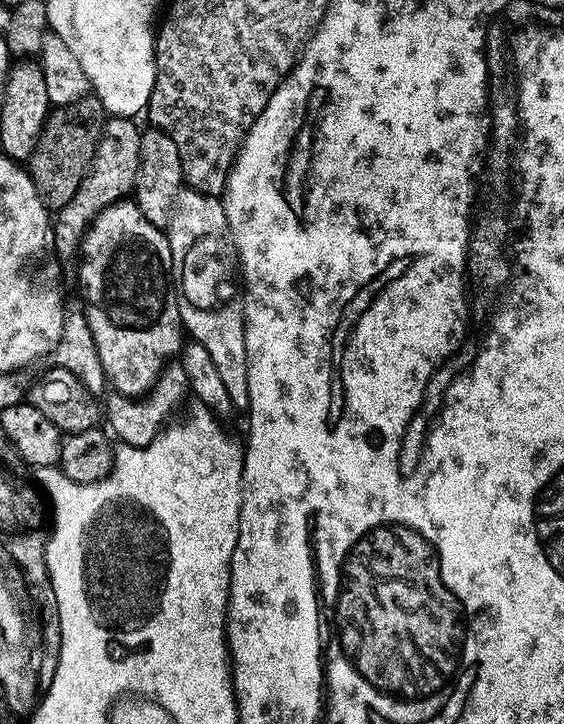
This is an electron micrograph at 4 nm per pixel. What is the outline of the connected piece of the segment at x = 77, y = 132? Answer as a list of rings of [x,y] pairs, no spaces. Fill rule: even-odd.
[[[87,94],[80,100],[64,107],[53,107],[44,121],[40,137],[33,148],[32,156],[26,161],[26,167],[32,173],[32,181],[49,209],[57,210],[66,205],[96,156],[96,143],[101,134],[101,125],[96,119],[105,115],[102,102],[94,94]]]

